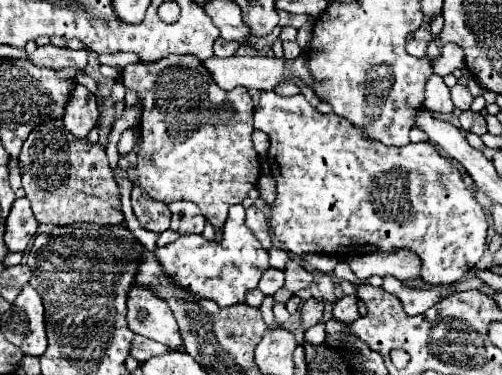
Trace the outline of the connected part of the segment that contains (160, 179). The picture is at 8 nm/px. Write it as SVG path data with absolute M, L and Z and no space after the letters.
M169 55L157 63L133 63L127 65L121 73L123 85L137 91L143 101L141 111L141 147L137 155L137 167L131 169L125 159L121 159L121 167L131 175L131 179L139 179L141 189L155 201L193 201L207 221L219 229L225 225L227 211L231 205L241 203L247 197L247 191L255 187L259 177L259 159L253 149L251 133L253 133L253 101L245 89L223 91L213 85L211 75L205 71L201 61L195 55Z

